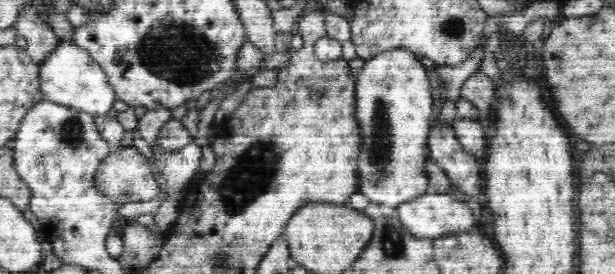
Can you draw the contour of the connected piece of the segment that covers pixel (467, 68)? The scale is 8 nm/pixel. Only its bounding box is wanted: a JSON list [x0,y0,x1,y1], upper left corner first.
[435,35,484,105]

